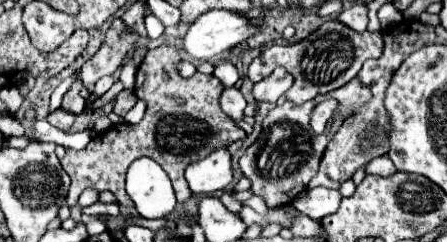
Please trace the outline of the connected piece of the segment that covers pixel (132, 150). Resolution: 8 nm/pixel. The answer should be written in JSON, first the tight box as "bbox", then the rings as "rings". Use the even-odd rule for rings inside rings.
{"bbox":[61,44,245,209],"rings":[[[162,44],[155,49],[149,49],[143,63],[137,71],[137,83],[135,83],[135,95],[137,99],[147,103],[145,117],[137,125],[113,125],[103,133],[95,135],[91,143],[77,151],[67,149],[65,157],[61,159],[63,169],[71,177],[71,189],[67,193],[67,205],[77,205],[79,195],[85,189],[95,191],[111,191],[119,205],[131,209],[133,203],[129,201],[129,195],[125,193],[125,173],[127,167],[137,157],[151,157],[155,159],[165,173],[169,173],[169,179],[173,181],[175,195],[179,203],[185,203],[193,193],[185,181],[185,169],[189,163],[199,161],[207,157],[207,153],[215,151],[219,145],[229,145],[237,139],[245,137],[245,131],[235,125],[235,121],[221,111],[217,105],[217,97],[225,89],[217,77],[213,75],[193,75],[189,79],[183,79],[177,71],[177,63],[181,61],[178,49],[174,45]],[[161,73],[167,73],[169,79],[161,77]],[[175,99],[183,99],[185,103],[179,105]]]}

